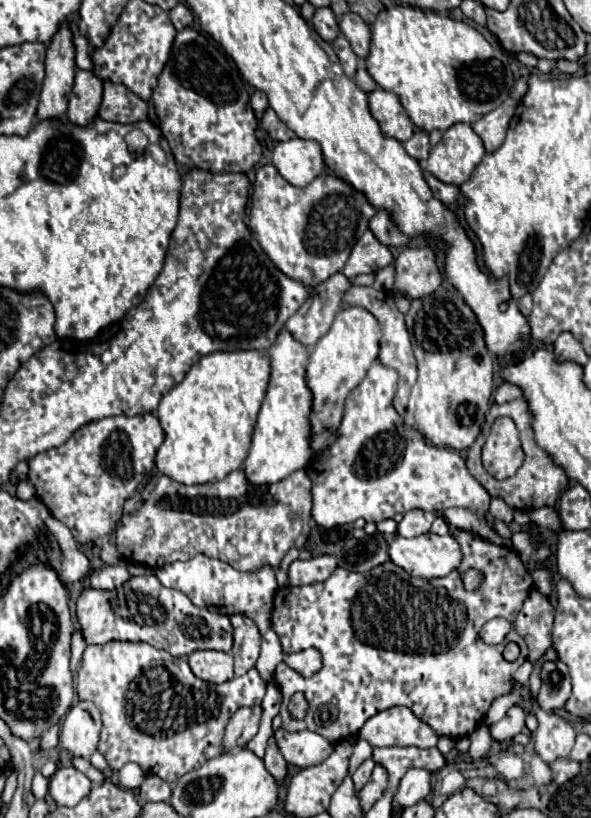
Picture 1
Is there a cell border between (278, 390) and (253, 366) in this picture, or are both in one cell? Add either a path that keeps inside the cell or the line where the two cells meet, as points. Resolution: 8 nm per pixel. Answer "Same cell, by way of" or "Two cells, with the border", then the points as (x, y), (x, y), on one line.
Two cells, with the border (244, 462), (251, 448), (257, 417), (270, 381), (271, 358), (268, 350)

